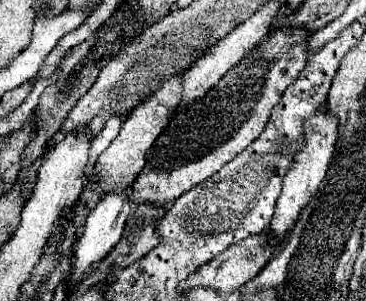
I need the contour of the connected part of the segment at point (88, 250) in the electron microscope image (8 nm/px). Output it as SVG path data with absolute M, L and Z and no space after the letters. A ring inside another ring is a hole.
M131 186L119 190L119 192L107 192L103 194L103 198L97 202L95 210L89 212L87 220L85 220L85 228L83 228L83 234L81 238L77 240L75 244L75 262L73 262L73 274L71 274L71 282L75 280L81 280L93 262L101 262L109 252L111 248L121 240L121 234L123 234L123 226L125 226L125 220L129 216L129 212L133 210L133 202L131 202Z

